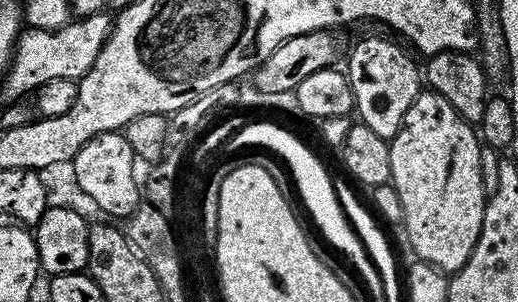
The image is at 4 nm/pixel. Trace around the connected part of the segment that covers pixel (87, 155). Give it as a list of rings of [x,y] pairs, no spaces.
[[[106,131],[93,137],[74,158],[75,180],[80,188],[98,203],[103,215],[114,220],[129,219],[142,200],[142,190],[134,174],[136,156],[125,133]]]

